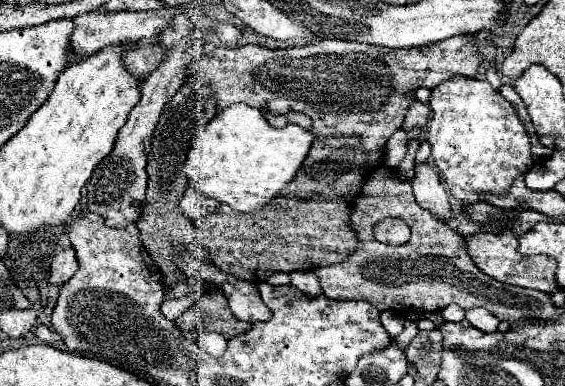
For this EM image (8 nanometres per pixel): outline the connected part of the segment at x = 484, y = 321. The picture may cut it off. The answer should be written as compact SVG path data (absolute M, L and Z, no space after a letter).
M473 308L465 312L465 320L471 322L471 326L483 330L483 332L495 332L499 320L495 316L491 316L491 312L487 312L485 308Z

